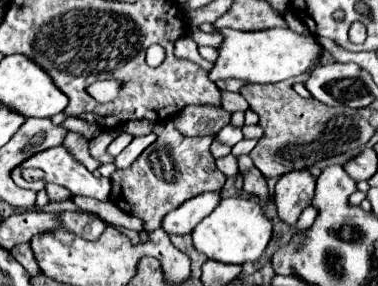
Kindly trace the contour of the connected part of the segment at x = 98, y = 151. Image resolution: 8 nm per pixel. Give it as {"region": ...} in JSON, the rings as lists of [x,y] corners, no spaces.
{"region":[[[100,133],[98,137],[90,139],[90,155],[98,157],[102,163],[114,163],[114,157],[106,153],[106,147],[110,145],[110,141],[112,141],[112,137],[106,133]]]}

